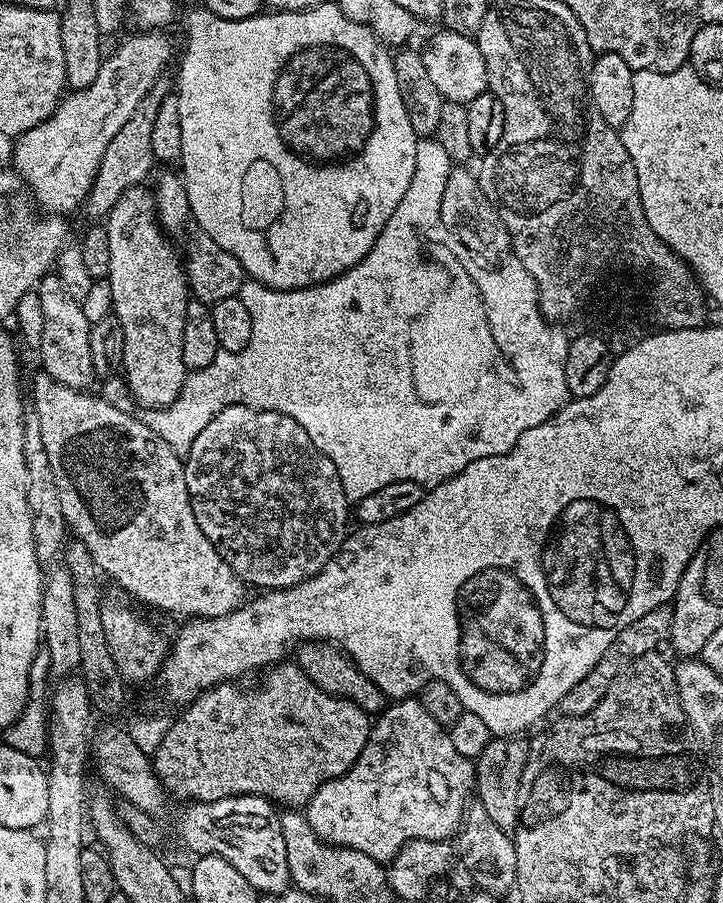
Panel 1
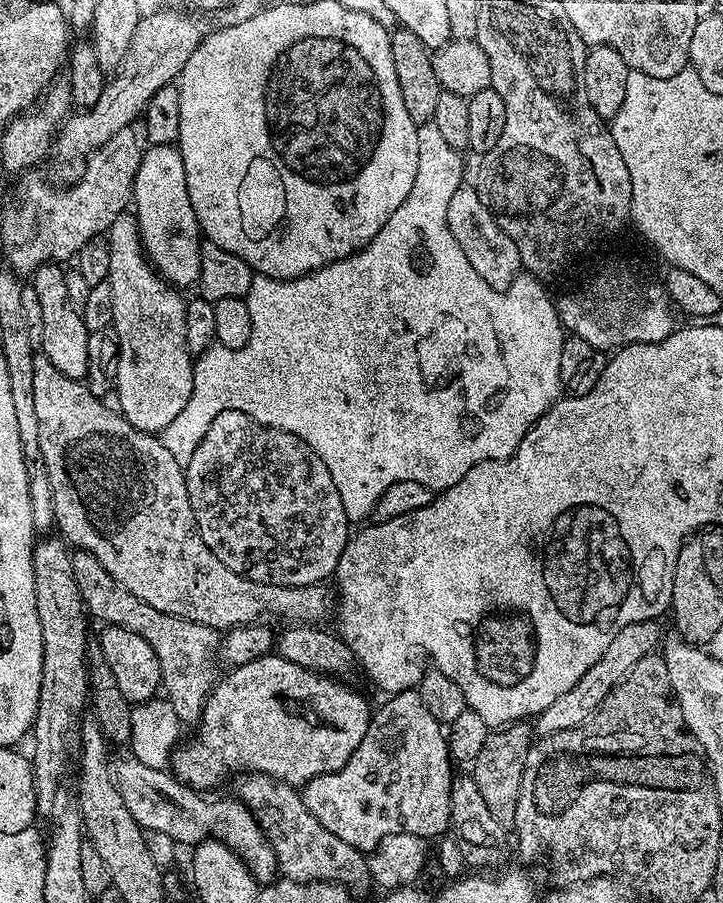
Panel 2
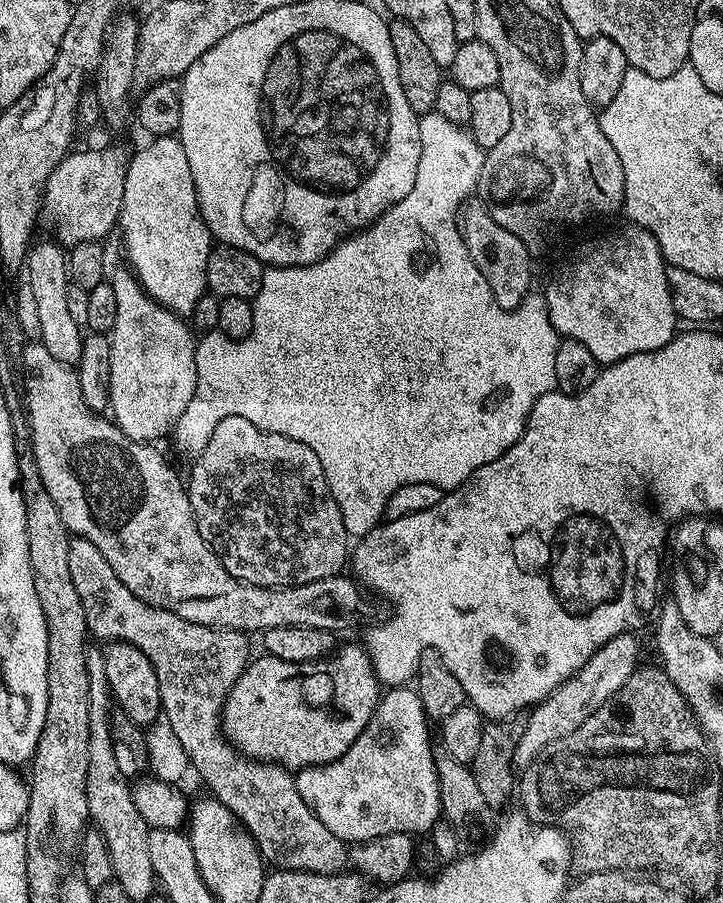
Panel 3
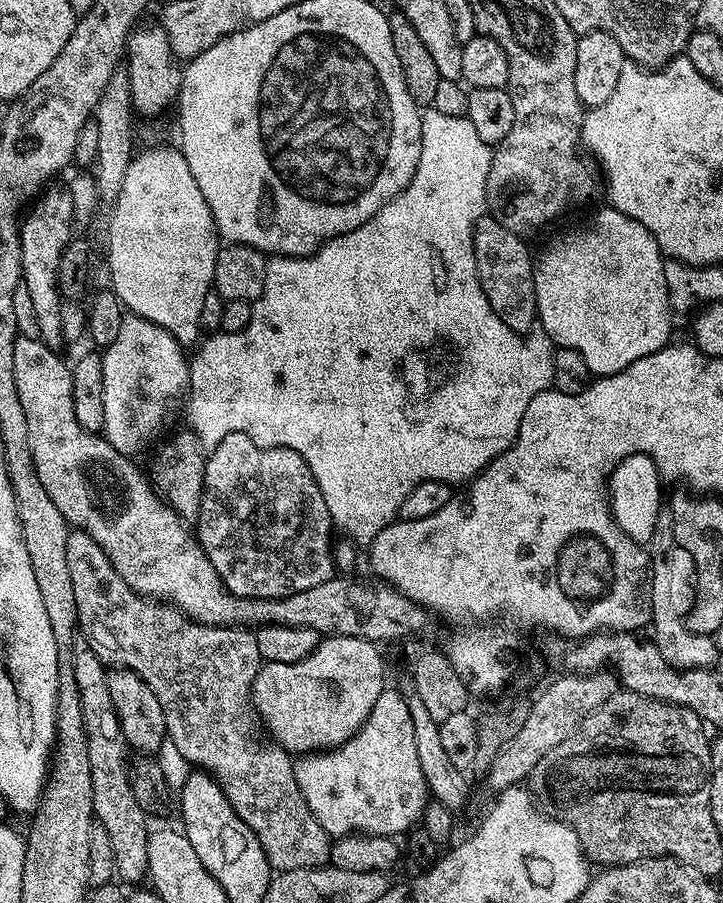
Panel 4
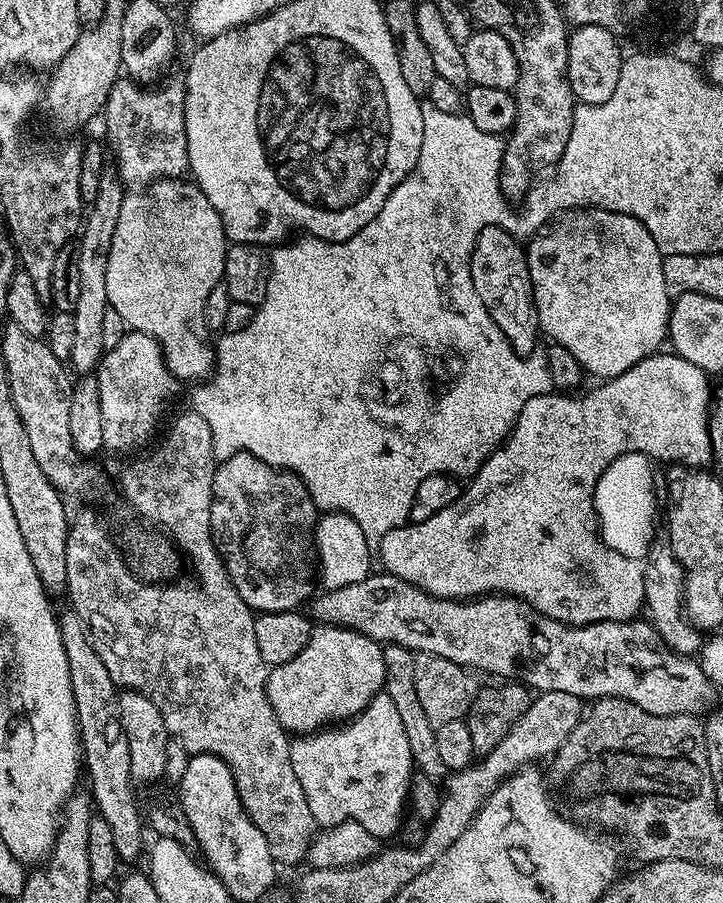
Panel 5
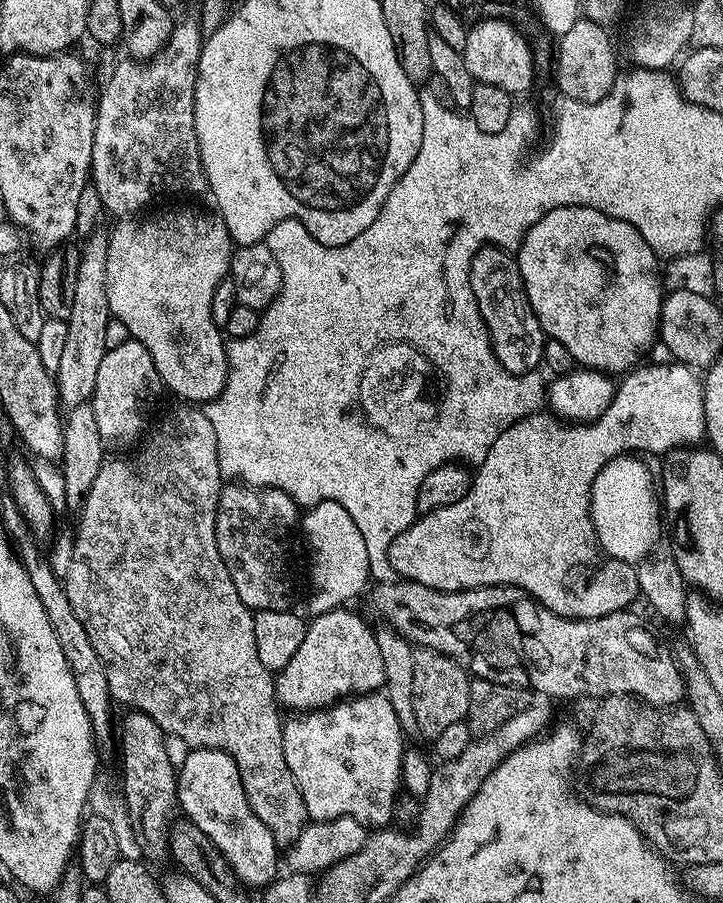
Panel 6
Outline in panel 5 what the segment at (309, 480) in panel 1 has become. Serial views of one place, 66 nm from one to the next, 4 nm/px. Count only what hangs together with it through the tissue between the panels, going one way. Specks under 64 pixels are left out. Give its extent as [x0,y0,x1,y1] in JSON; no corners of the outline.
[210,451,318,614]

